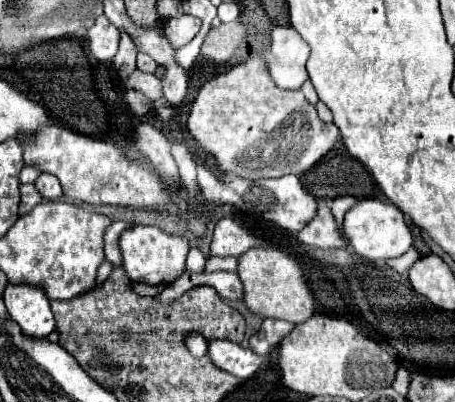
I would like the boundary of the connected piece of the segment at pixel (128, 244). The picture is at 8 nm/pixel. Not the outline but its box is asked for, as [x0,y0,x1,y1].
[120,226,188,286]

